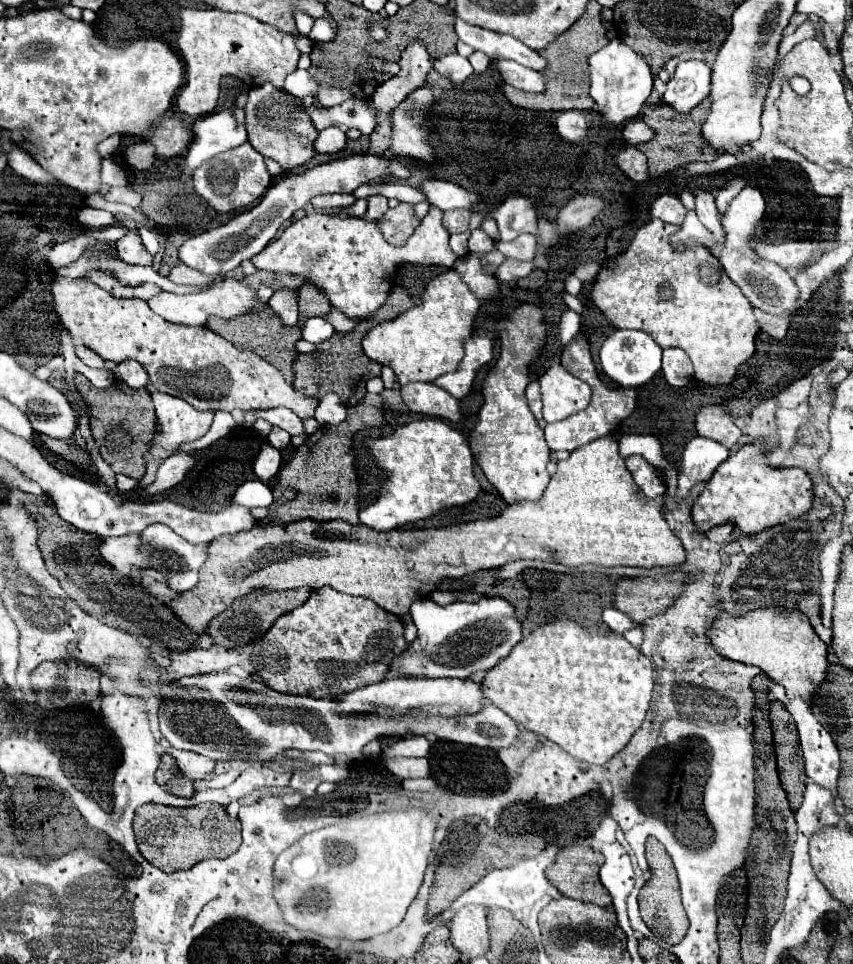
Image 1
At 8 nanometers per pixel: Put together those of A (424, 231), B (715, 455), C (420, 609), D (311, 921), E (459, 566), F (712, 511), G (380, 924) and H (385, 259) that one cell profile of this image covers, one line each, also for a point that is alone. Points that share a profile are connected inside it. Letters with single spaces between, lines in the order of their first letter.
A H
B
C
D G
E
F

